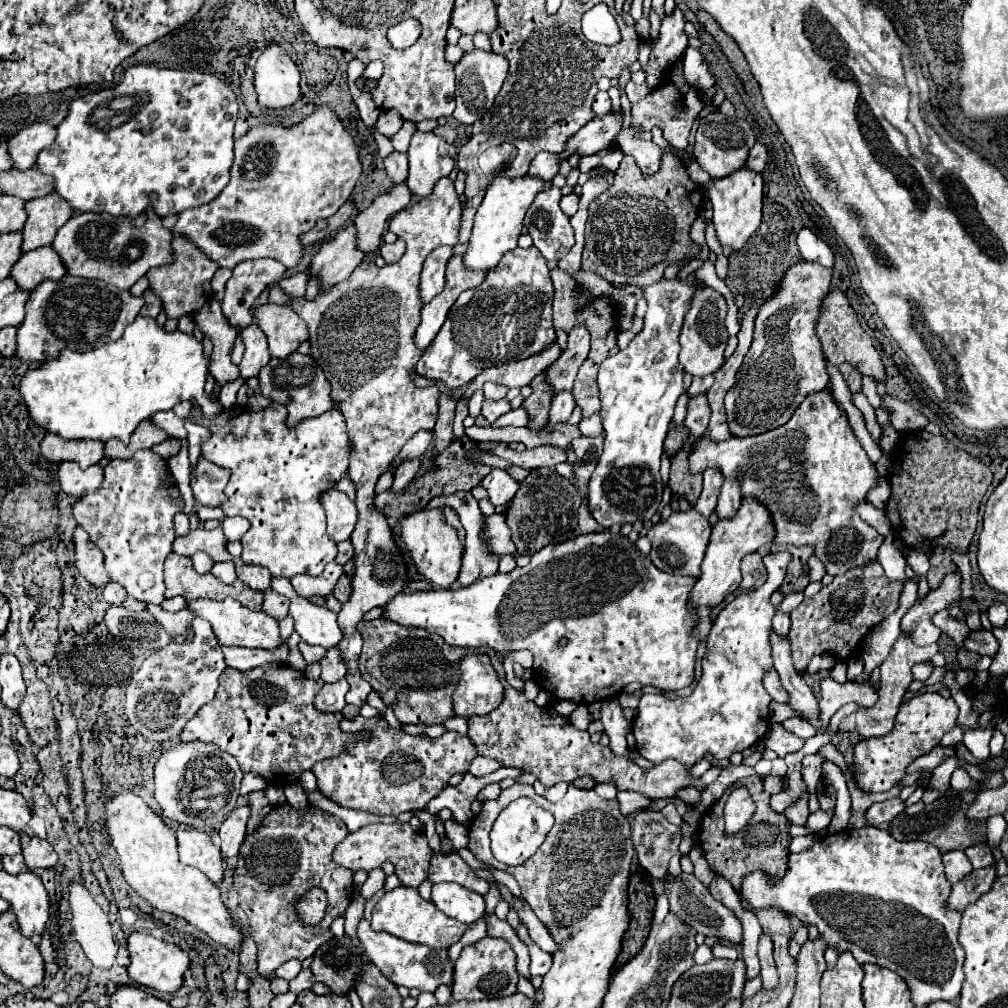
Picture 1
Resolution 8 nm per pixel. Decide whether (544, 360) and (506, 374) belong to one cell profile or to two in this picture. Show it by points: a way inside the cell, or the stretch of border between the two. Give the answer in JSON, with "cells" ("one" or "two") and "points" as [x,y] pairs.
{"cells":"one","points":[[524,375]]}

